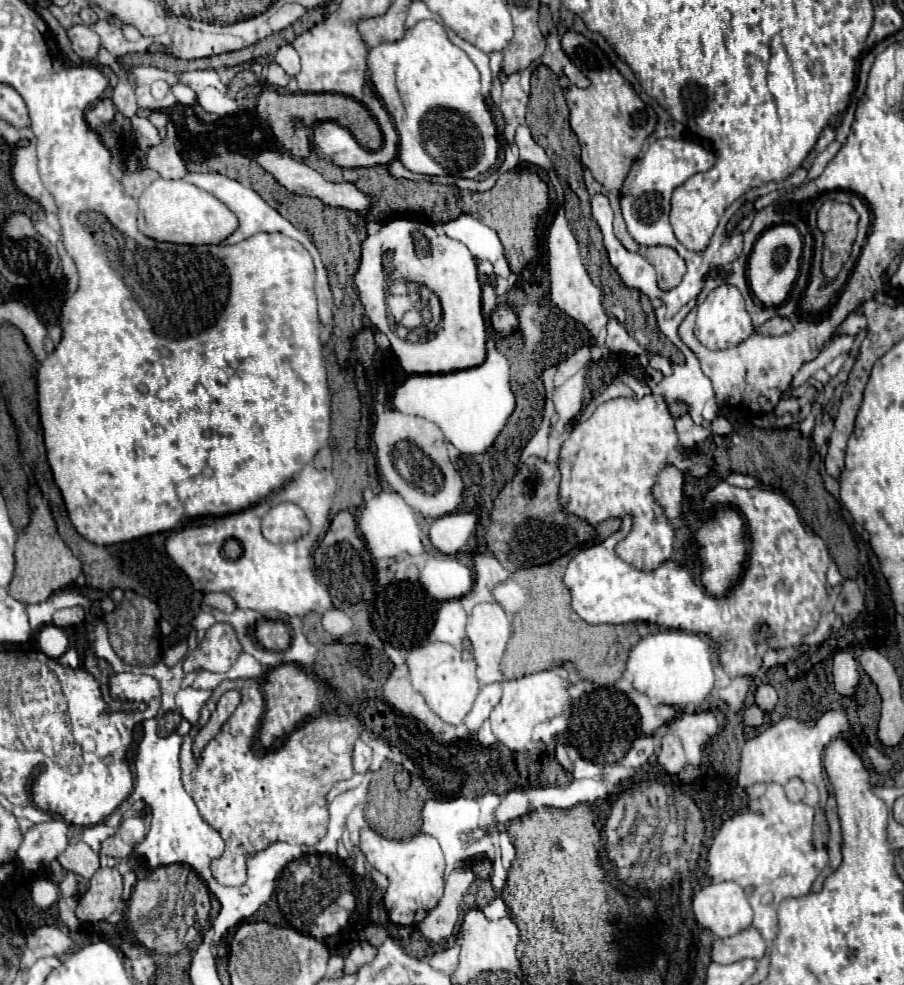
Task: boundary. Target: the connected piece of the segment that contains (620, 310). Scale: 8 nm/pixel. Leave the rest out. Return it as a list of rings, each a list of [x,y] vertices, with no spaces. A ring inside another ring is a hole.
[[[577,189],[577,193],[573,191],[569,201],[565,203],[565,211],[567,211],[567,219],[569,219],[569,225],[571,225],[571,231],[575,233],[577,237],[577,243],[579,249],[581,249],[581,261],[591,277],[592,283],[595,283],[596,287],[599,287],[602,291],[602,305],[606,312],[606,315],[611,319],[617,319],[621,322],[621,325],[625,327],[625,331],[628,331],[631,335],[635,335],[637,331],[641,331],[647,323],[649,325],[657,325],[657,321],[653,312],[645,313],[642,310],[640,303],[640,292],[633,288],[627,288],[621,281],[621,278],[617,274],[614,267],[610,264],[607,252],[603,246],[603,237],[597,223],[593,221],[591,217],[591,211],[589,211],[589,197],[585,195],[583,189]],[[577,193],[581,193],[581,201],[583,201],[583,209],[585,209],[585,215],[589,217],[583,217],[583,209],[581,209],[581,201],[577,197]]]

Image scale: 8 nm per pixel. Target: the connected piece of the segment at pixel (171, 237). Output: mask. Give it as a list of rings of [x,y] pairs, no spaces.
[[[155,179],[143,193],[137,197],[139,202],[138,229],[157,241],[169,241],[169,243],[219,243],[231,231],[237,227],[235,215],[229,211],[227,205],[223,205],[219,199],[215,199],[211,193],[183,181],[167,181],[167,179]]]

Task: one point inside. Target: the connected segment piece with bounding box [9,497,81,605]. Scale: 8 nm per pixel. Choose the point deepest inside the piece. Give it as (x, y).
(43, 563)

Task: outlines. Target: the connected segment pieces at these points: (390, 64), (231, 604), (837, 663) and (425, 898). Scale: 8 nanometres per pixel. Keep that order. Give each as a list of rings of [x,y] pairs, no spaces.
[[[419,21],[413,29],[405,31],[403,39],[369,49],[367,67],[377,95],[395,121],[395,129],[399,133],[397,157],[409,171],[423,175],[453,175],[475,179],[497,163],[497,129],[481,95],[479,71],[467,53],[449,41],[445,25]]]
[[[205,593],[203,601],[205,601],[207,607],[219,609],[219,611],[225,611],[225,613],[231,613],[231,611],[237,609],[235,601],[227,593]]]
[[[847,651],[835,653],[835,657],[833,657],[835,691],[843,697],[851,697],[851,695],[855,695],[855,691],[859,687],[859,679],[861,679],[861,673],[859,673],[859,665],[853,659],[853,655]]]
[[[365,829],[361,833],[359,849],[363,851],[367,863],[389,879],[389,887],[383,896],[389,921],[401,927],[415,927],[415,923],[421,923],[427,917],[427,911],[431,911],[443,895],[445,861],[437,839],[427,833],[419,833],[409,841],[393,841],[373,829]]]

